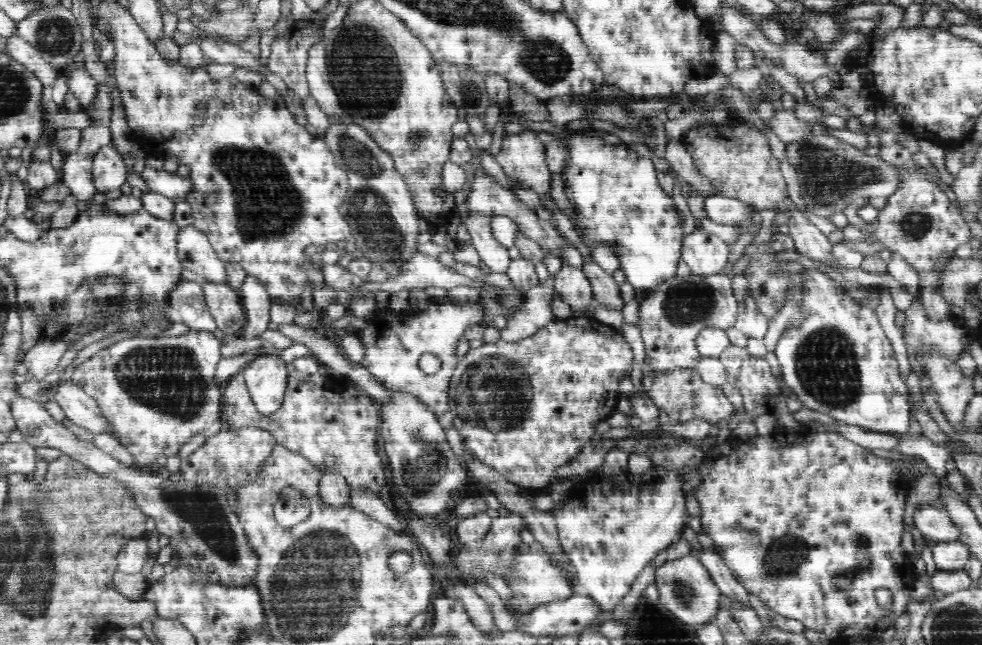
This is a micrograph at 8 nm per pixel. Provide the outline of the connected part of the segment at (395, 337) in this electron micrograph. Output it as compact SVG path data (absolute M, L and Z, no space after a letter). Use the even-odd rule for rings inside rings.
M429 304L417 315L394 314L382 307L368 318L368 325L355 334L360 342L359 350L364 352L359 362L378 382L386 388L410 391L420 397L437 414L437 418L449 417L449 386L451 374L458 364L456 355L458 340L466 332L466 326L482 322L484 310L480 306L452 306L452 304ZM422 354L434 354L440 359L441 367L434 374L426 374L420 369L418 360Z

